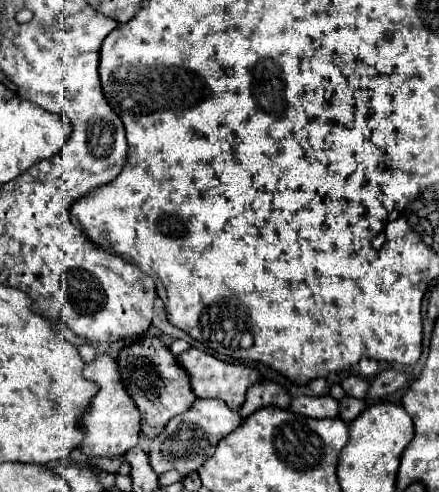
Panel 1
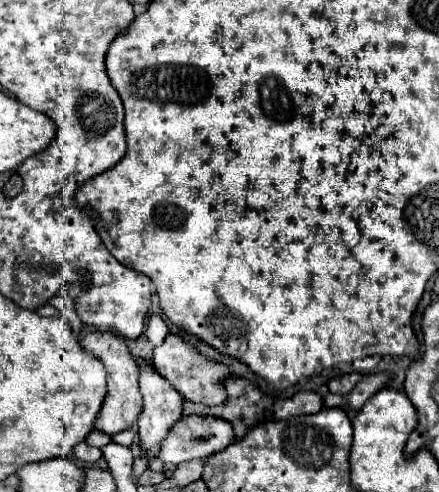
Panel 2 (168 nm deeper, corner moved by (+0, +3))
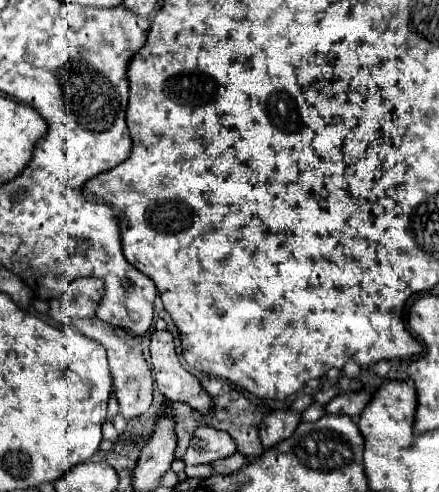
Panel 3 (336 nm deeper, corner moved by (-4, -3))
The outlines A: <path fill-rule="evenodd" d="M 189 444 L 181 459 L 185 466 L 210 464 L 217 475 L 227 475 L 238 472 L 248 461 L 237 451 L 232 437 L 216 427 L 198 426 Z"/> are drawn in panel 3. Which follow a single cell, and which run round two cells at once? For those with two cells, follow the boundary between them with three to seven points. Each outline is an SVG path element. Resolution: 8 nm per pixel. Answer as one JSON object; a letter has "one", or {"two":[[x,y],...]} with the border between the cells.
{"A":{"two":[[236,450],[231,455],[218,458],[209,463]]}}

